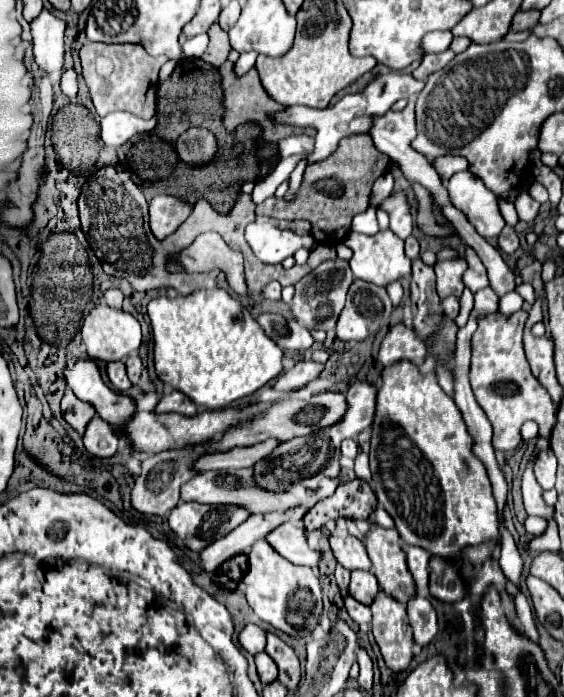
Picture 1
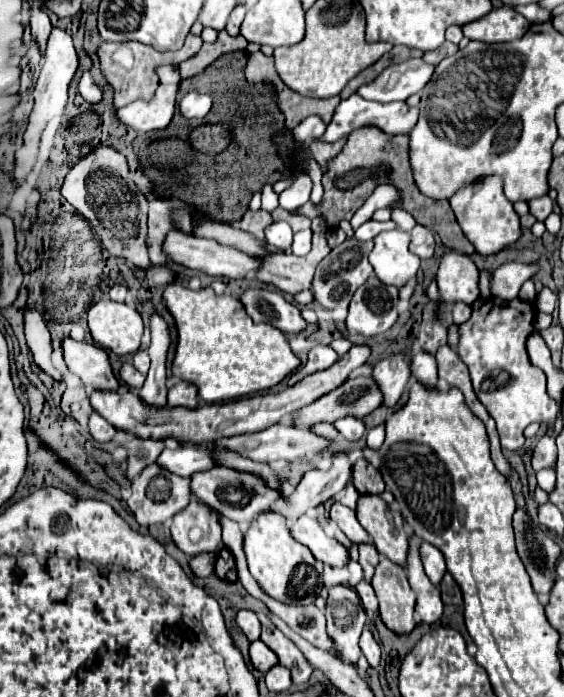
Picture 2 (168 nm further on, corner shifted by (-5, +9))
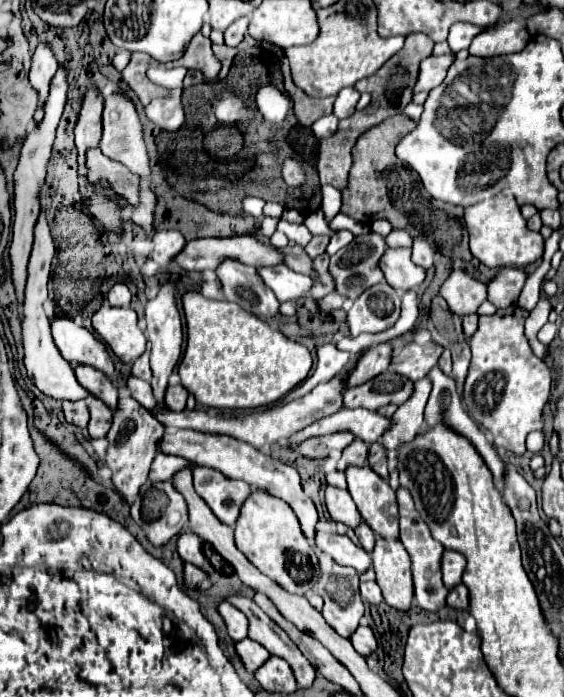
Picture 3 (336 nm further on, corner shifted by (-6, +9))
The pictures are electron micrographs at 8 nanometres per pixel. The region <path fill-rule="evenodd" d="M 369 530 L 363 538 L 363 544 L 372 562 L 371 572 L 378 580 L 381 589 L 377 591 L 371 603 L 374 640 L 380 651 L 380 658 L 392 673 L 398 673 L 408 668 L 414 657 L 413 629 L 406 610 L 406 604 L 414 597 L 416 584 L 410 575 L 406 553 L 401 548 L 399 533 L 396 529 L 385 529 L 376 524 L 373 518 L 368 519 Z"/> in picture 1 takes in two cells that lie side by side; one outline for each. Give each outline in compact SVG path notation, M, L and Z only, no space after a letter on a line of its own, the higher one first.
M373 518L368 519L368 521L369 530L367 530L365 538L363 538L363 544L365 544L365 549L367 549L367 554L372 562L371 572L377 578L381 589L391 595L394 600L406 605L417 591L413 576L410 575L406 553L401 548L401 544L399 544L399 533L396 532L396 529L388 530L379 526Z
M380 589L370 607L371 629L379 646L380 658L392 673L404 671L412 662L415 646L406 605Z

